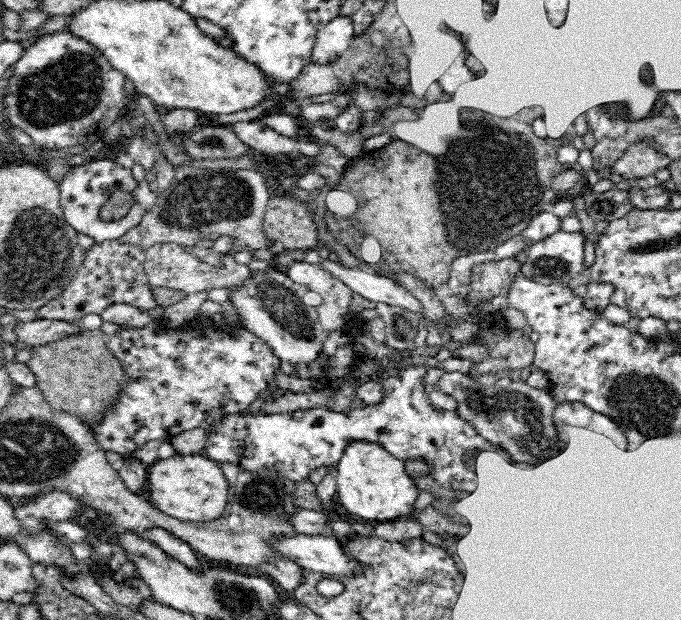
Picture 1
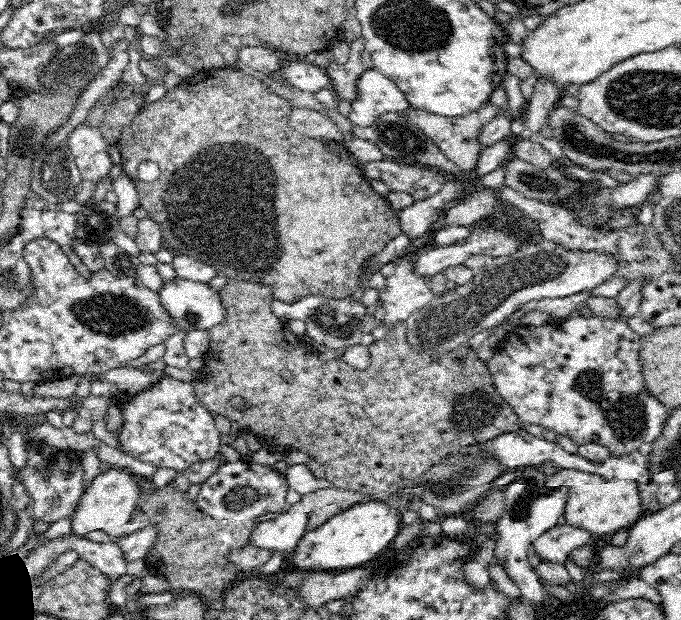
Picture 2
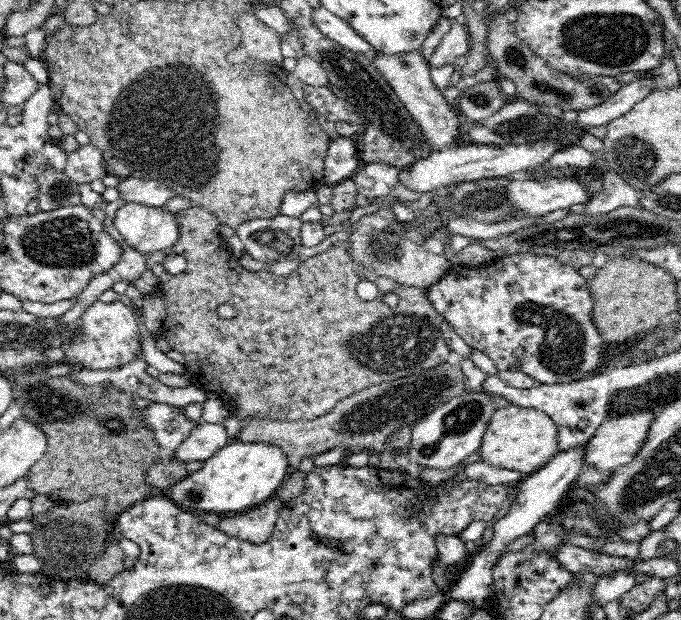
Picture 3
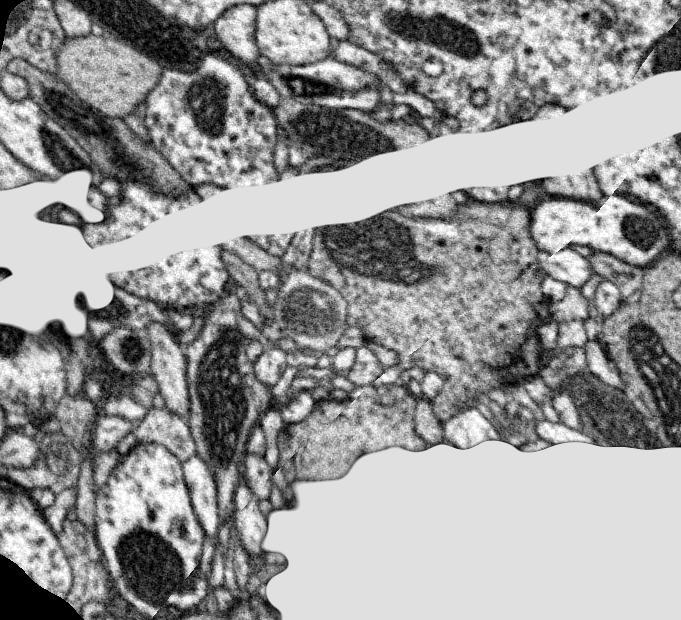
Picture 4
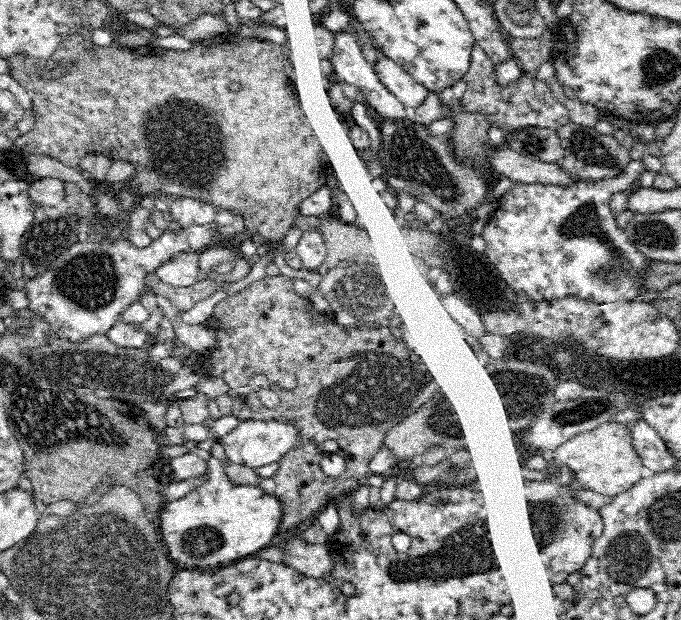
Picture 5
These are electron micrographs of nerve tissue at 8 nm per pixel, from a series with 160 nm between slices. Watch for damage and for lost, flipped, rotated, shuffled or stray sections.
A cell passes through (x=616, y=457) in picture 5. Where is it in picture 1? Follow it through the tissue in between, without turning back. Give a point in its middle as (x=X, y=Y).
(x=190, y=488)

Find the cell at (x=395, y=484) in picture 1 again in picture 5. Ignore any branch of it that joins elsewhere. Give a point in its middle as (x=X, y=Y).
(x=222, y=523)

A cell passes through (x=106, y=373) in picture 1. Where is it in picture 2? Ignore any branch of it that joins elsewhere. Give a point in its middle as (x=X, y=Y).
(x=680, y=364)

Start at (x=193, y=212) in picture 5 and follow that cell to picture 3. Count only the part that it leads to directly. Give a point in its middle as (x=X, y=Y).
(x=147, y=191)

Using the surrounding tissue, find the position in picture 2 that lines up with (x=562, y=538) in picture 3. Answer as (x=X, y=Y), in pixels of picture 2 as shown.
(x=664, y=591)

